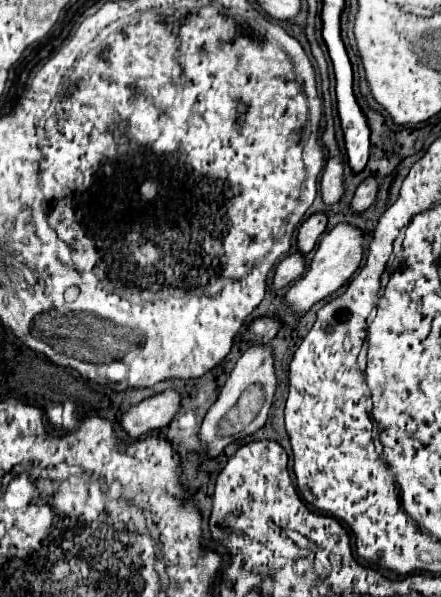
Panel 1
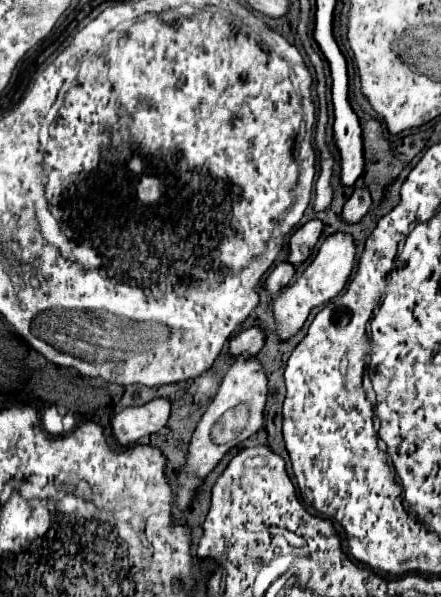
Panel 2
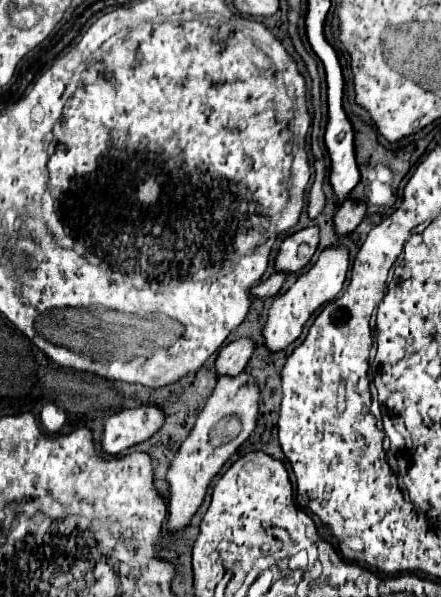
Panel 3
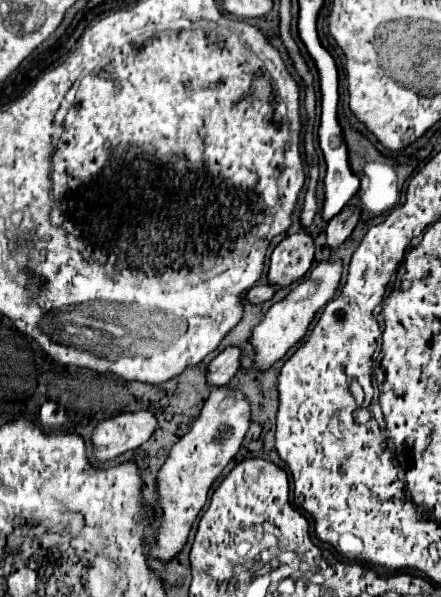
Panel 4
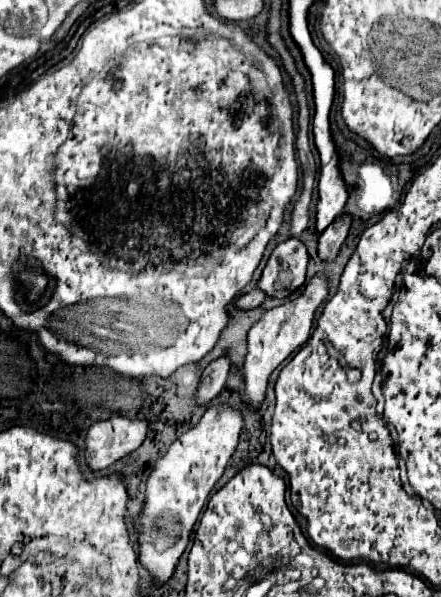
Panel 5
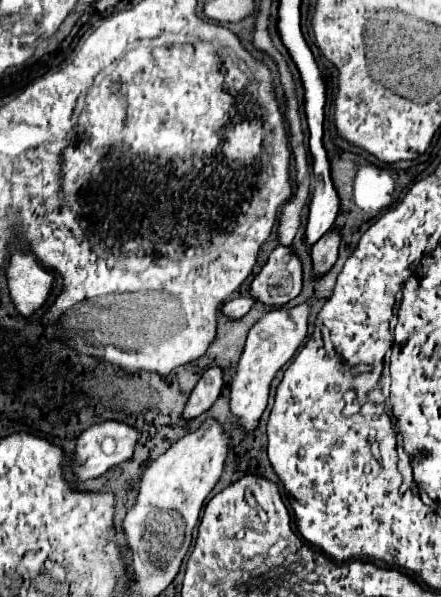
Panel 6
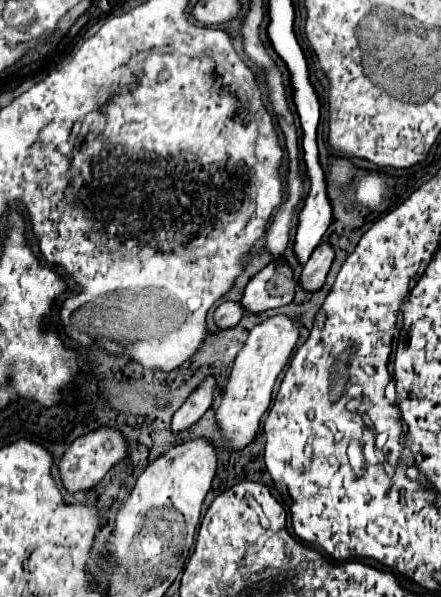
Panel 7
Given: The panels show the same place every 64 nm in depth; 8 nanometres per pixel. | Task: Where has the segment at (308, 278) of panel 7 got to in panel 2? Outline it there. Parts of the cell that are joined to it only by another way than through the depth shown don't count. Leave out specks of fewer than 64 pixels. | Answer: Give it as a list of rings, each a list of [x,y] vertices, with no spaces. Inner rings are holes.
[[[358,188],[354,190],[354,194],[346,200],[344,208],[342,208],[342,220],[346,224],[356,224],[364,218],[364,214],[368,212],[372,204],[372,198],[370,198],[370,190],[368,188]]]

